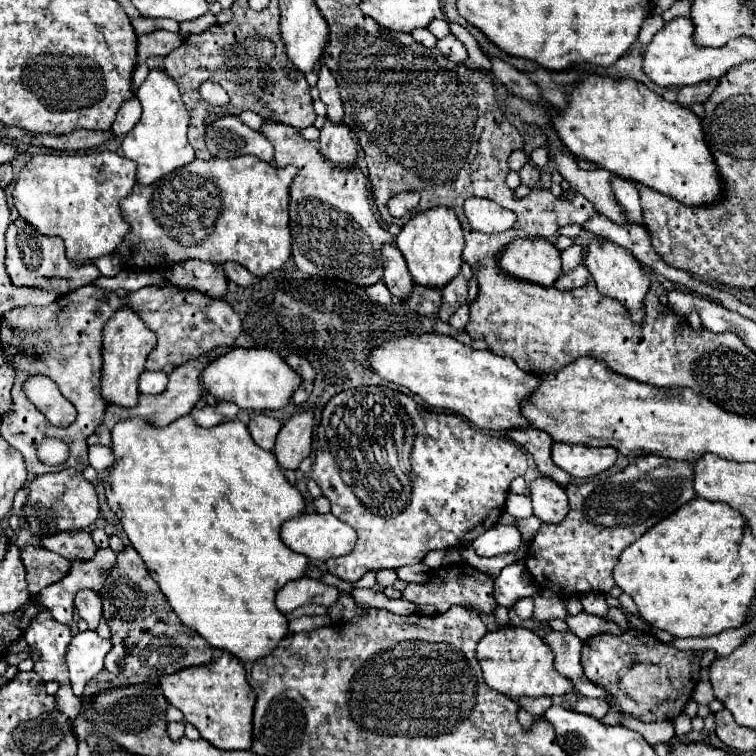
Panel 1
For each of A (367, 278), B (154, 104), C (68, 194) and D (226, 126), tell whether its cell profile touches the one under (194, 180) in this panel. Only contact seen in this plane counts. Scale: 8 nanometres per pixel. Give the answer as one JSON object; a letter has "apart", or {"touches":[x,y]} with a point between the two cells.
{"A":{"touches":[289,201]},"B":{"touches":[166,174]},"C":{"touches":[122,212]},"D":{"touches":[243,155]}}

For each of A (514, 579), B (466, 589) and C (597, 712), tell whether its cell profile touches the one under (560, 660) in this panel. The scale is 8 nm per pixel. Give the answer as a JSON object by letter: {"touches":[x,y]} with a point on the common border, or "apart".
{"A":"apart","B":"apart","C":{"touches":[597,697]}}

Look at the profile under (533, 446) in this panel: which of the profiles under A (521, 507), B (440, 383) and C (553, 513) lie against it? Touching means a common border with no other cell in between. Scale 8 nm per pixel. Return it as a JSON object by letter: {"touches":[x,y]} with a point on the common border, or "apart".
{"A":"apart","B":{"touches":[517,427]},"C":{"touches":[553,480]}}

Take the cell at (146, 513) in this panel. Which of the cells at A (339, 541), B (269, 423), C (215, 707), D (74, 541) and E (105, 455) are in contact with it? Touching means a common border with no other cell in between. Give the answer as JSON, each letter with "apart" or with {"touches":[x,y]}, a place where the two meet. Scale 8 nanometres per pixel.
{"A":{"touches":[285,544]},"B":{"touches":[255,442]},"C":{"touches":[233,655]},"D":"apart","E":{"touches":[113,460]}}

